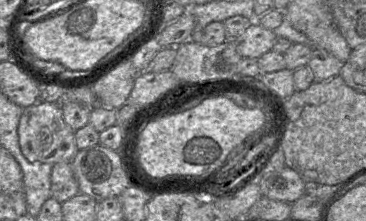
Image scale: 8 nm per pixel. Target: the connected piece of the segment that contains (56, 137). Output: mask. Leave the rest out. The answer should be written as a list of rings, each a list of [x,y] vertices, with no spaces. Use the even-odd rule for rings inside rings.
[[[38,101],[25,107],[17,131],[21,151],[30,162],[38,161],[52,165],[71,162],[78,151],[75,131],[65,122],[60,103]]]

